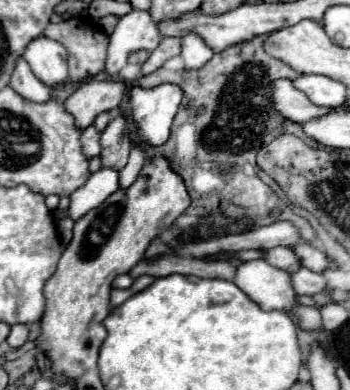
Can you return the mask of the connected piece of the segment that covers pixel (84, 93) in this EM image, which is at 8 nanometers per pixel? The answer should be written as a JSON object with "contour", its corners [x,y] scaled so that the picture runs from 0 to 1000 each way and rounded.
{"contour":[[[251,203],[189,254],[189,279],[217,300],[217,321],[246,331],[291,285],[331,279],[360,244],[366,223],[349,208],[274,208]]]}

